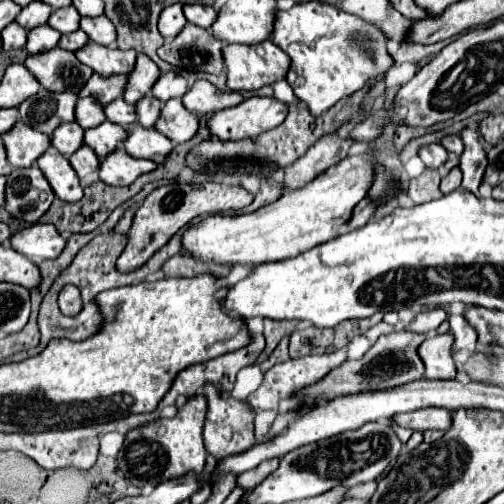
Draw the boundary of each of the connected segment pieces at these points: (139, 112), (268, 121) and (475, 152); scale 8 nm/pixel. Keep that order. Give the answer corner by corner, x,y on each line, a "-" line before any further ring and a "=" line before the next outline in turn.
146,94
144,98
140,98
136,102
136,116
138,116
138,122
146,128
152,128
154,126
154,120
158,118
158,112
162,108
162,102
156,100
152,94
=
252,96
240,102
238,106
224,108
214,112
206,126
212,138
218,140
242,140
254,138
260,132
266,132
286,118
286,104
274,98
=
464,128
460,136
464,142
464,152
460,156
460,170
464,174
462,186
478,194
482,172
486,168
486,142
482,140
480,128

